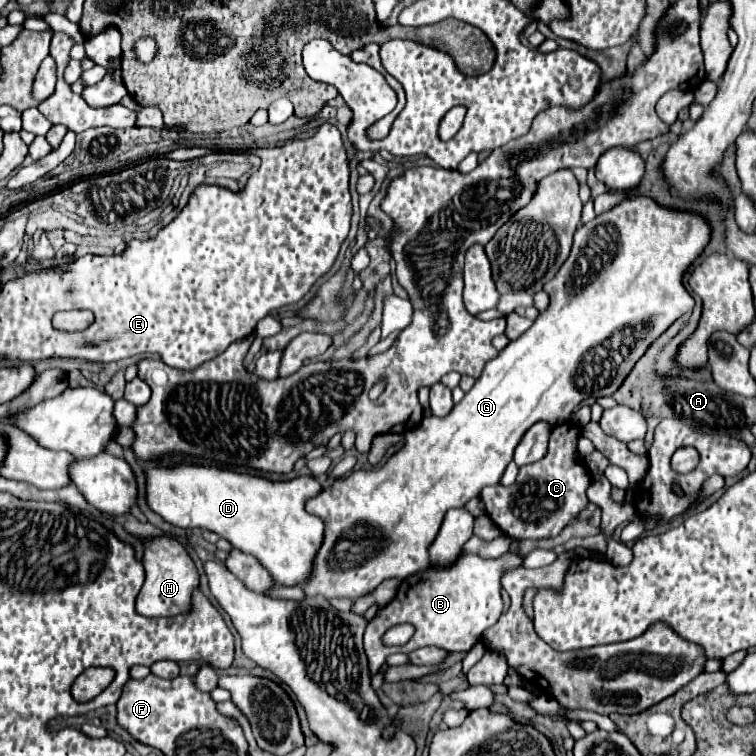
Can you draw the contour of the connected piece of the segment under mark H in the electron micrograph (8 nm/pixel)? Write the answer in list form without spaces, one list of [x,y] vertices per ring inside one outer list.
[[[160,537],[148,541],[142,563],[146,569],[146,581],[136,597],[136,613],[144,617],[172,617],[192,611],[192,593],[200,587],[200,575],[194,561],[176,539]]]

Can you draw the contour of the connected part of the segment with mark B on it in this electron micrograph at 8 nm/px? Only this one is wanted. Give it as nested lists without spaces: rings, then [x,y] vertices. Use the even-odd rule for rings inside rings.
[[[460,553],[450,565],[434,565],[416,575],[406,577],[396,597],[382,609],[378,609],[376,617],[368,623],[364,633],[364,647],[370,659],[372,675],[384,665],[384,659],[392,653],[410,653],[420,647],[442,647],[444,651],[468,651],[472,649],[484,629],[492,627],[504,611],[502,587],[498,583],[498,575],[506,567],[518,567],[522,559],[514,553],[506,553],[498,559],[484,559],[474,553]],[[400,623],[414,625],[414,635],[404,647],[388,647],[382,643],[382,635]]]

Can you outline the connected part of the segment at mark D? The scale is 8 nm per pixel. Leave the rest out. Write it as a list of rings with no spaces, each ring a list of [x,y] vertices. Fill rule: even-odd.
[[[186,461],[168,467],[150,465],[144,467],[144,475],[146,475],[148,507],[170,525],[182,529],[198,527],[218,533],[220,537],[230,541],[232,547],[254,555],[268,569],[272,579],[280,585],[300,585],[308,579],[310,565],[314,561],[318,545],[322,545],[322,535],[324,535],[324,523],[318,517],[304,511],[306,499],[312,499],[322,491],[316,477],[300,475],[290,481],[270,481],[262,475],[238,473],[238,471],[228,471],[200,463],[186,463]]]

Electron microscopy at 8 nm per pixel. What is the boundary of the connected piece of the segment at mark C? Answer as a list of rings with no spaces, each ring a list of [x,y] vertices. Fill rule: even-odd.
[[[564,423],[552,429],[548,453],[532,463],[522,467],[518,479],[510,485],[486,487],[480,493],[486,515],[512,539],[548,539],[556,537],[572,517],[576,517],[588,505],[586,489],[590,485],[590,473],[586,465],[574,461],[576,443],[580,429],[574,423]]]

